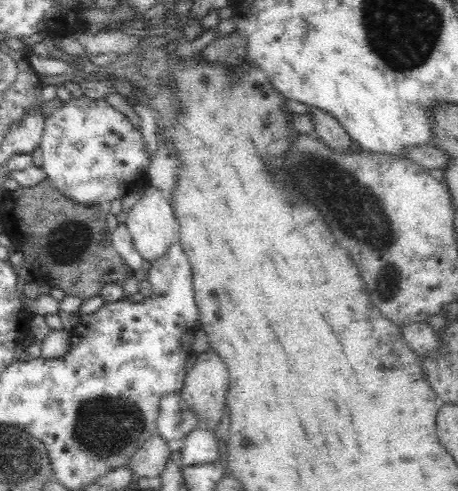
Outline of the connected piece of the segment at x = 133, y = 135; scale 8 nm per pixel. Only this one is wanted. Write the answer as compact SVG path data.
M87 96L72 98L61 108L53 110L46 118L40 148L43 151L42 168L46 178L67 198L89 206L101 204L108 206L113 200L123 199L131 192L137 192L148 184L147 173L152 157L144 144L143 135L135 128L125 114L115 110L104 99L92 100Z

